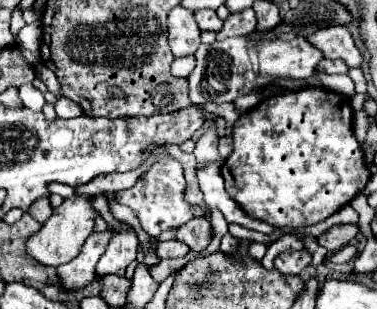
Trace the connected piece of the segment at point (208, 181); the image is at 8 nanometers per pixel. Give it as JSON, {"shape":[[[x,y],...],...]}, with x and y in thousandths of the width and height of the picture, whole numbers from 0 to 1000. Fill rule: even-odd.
{"shape":[[[554,528],[533,547],[523,547],[523,579],[528,579],[528,605],[538,618],[549,670],[554,676],[576,670],[597,696],[602,722],[634,722],[655,741],[676,741],[676,748],[703,757],[727,751],[724,731],[682,715],[682,709],[666,709],[655,689],[645,689],[639,670],[602,631],[597,599],[592,599],[592,573],[586,573],[581,540],[570,528]]]}

